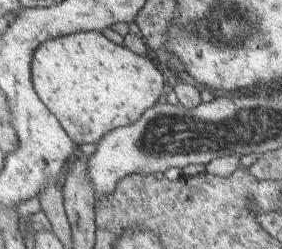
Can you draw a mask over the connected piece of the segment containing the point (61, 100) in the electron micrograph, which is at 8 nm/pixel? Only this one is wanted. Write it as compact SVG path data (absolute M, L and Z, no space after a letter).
M100 31L79 32L71 35L66 35L60 38L53 38L41 45L36 51L32 61L32 78L35 89L43 100L44 104L61 120L65 131L73 138L76 143L99 143L104 135L117 128L122 128L141 119L141 116L155 106L159 101L163 100L165 91L165 79L161 75L161 71L157 69L157 65L151 61L150 56L142 56L134 51L131 51L127 46L117 45L111 39L107 39Z

